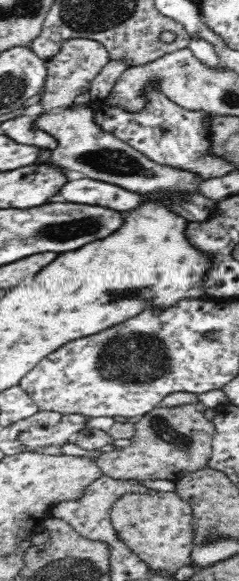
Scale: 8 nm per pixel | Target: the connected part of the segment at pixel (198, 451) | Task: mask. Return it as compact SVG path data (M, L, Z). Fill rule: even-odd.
M186 404L176 407L155 407L134 423L136 433L133 444L121 450L104 452L94 460L97 466L116 480L156 481L168 479L176 482L186 473L206 468L212 453L214 424L203 415L198 404Z

